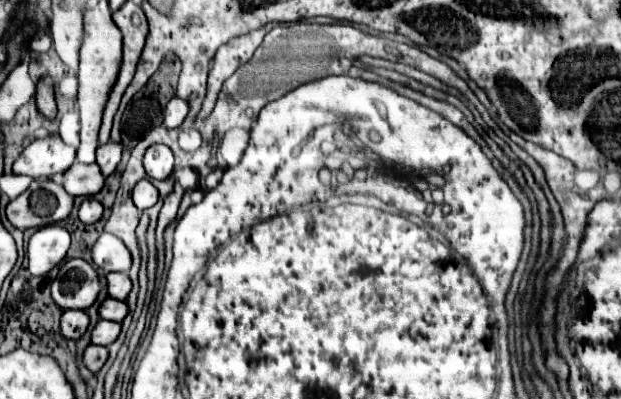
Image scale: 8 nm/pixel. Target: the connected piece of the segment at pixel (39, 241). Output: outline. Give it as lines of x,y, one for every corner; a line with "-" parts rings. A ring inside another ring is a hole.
53,224
39,228
31,238
27,246
27,258
29,258
29,274
31,276
43,276
49,270
53,270
67,254
71,236
65,228

